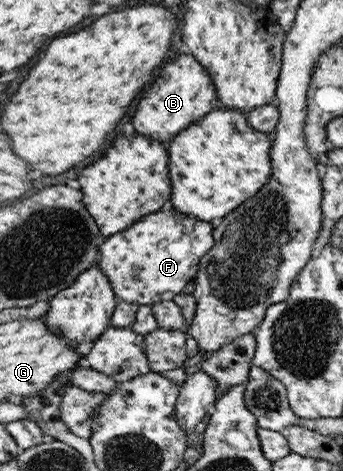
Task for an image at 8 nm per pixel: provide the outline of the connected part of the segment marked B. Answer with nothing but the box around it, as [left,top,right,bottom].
[133,54,221,142]

